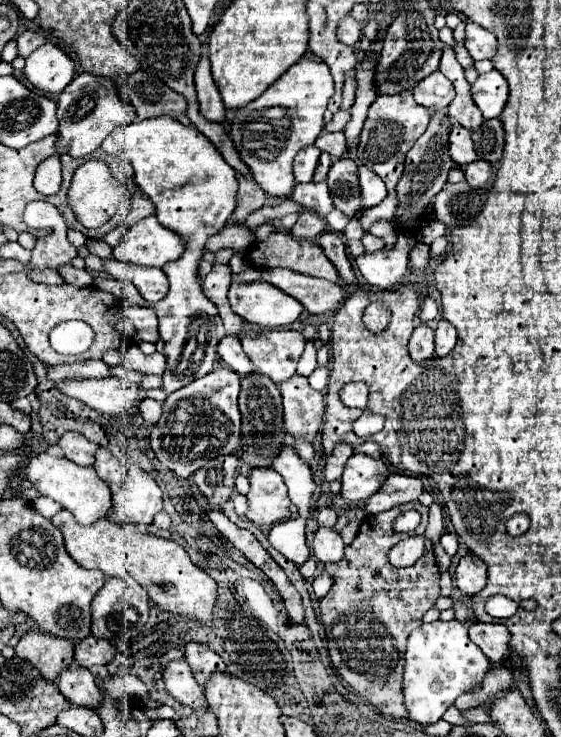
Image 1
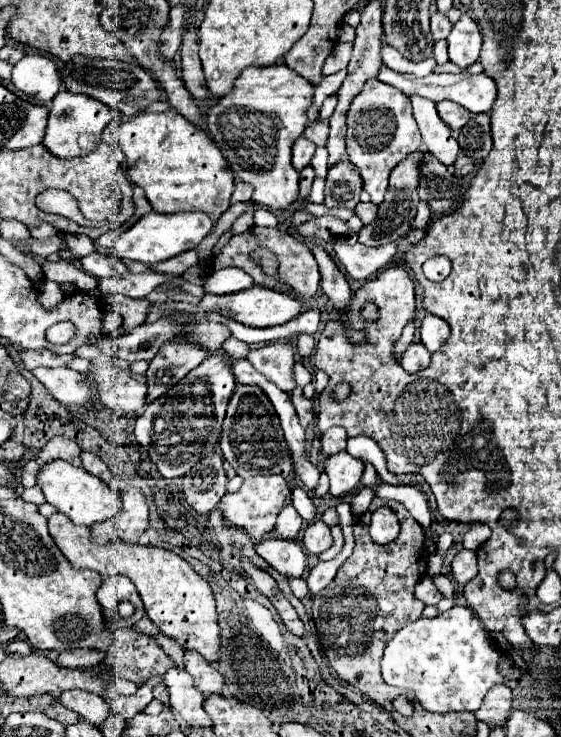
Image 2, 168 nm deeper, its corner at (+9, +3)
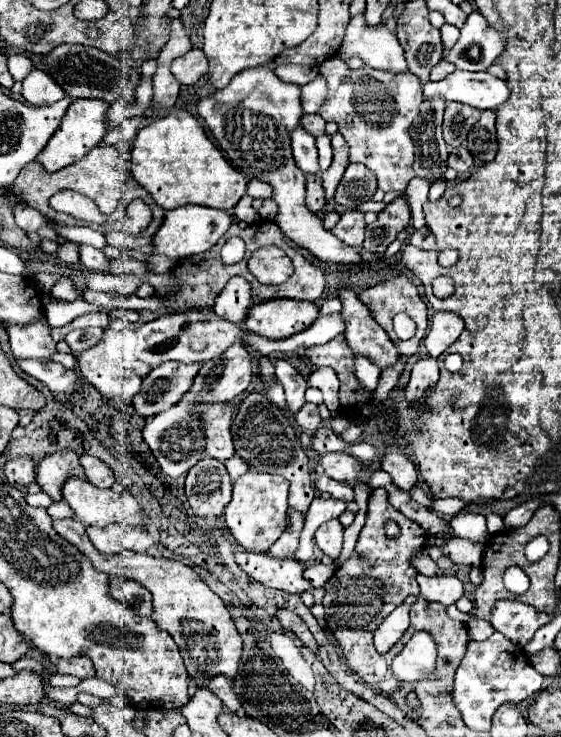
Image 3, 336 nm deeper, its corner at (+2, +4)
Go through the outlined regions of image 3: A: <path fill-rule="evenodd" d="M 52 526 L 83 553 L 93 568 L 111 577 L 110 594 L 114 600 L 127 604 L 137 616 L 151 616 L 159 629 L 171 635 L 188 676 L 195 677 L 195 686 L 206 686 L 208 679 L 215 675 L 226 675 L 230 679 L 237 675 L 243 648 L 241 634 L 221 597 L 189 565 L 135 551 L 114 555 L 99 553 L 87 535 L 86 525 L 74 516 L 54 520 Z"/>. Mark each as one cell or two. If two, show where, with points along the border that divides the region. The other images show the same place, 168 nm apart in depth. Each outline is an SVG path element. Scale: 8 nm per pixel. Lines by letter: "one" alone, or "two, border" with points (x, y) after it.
A: two, border (111, 577), (113, 575), (123, 576), (140, 582), (150, 593), (152, 603), (151, 615)

